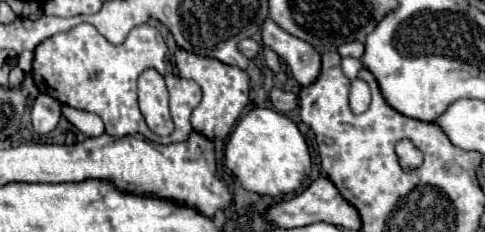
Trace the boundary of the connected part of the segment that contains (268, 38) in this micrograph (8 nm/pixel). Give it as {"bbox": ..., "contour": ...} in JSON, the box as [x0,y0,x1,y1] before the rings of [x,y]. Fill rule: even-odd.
{"bbox":[262,18,320,86],"contour":[[[266,18],[266,24],[262,24],[262,42],[290,66],[292,76],[300,86],[312,84],[318,78],[320,54],[308,42],[278,28],[278,24],[274,24],[270,18]]]}

